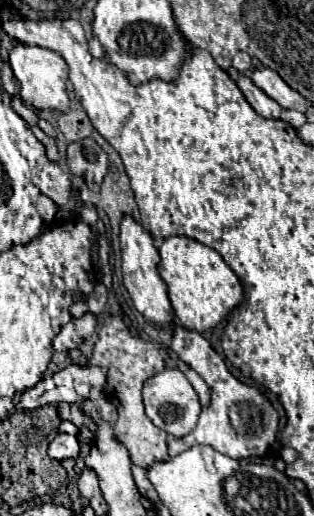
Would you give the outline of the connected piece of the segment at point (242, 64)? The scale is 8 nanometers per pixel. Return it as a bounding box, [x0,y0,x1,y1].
[233,52,251,74]

